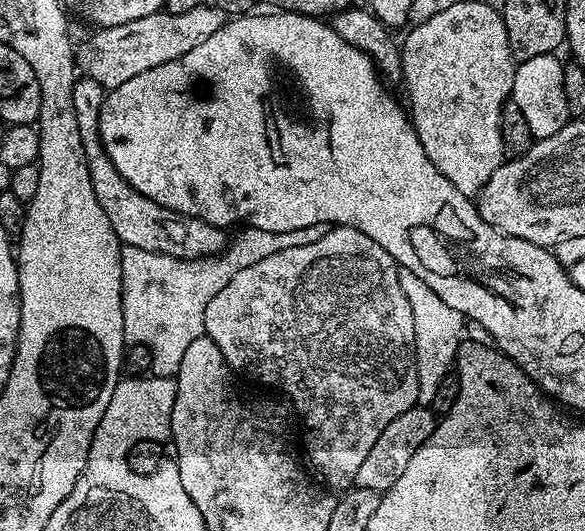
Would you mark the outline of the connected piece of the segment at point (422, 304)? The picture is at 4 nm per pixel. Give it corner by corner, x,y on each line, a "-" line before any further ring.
406,267
399,270
399,285
403,283
405,283
403,293
409,291
407,301
413,299
411,309
415,317
415,357
421,355
421,371
417,374
419,381
417,401
418,404
429,405
432,398
435,397
439,383
443,381
445,375
454,370
457,350
466,335
473,331
468,342
488,347
493,346
493,338
491,333
487,333
487,329
483,329
483,325
480,327
469,326
465,316
459,313
459,309
449,311
451,305
447,305
447,301
443,301
443,297
439,297
439,293
435,293
435,289
431,289
431,285
426,285
417,274
411,273
411,269

